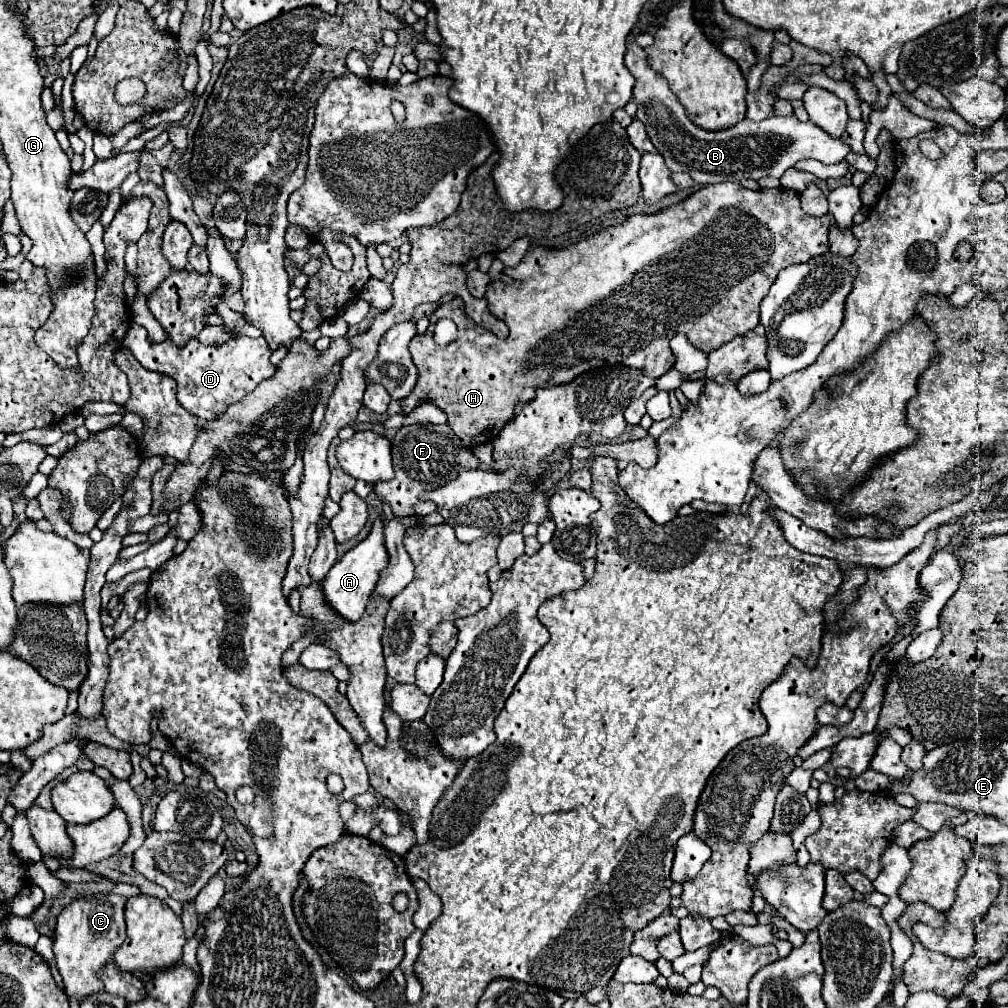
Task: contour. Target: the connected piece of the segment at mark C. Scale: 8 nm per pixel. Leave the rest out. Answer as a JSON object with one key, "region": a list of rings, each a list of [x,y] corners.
{"region":[[[113,893],[93,895],[89,899],[75,899],[57,917],[53,953],[57,969],[63,977],[65,995],[69,999],[83,1003],[87,997],[103,991],[103,983],[99,981],[99,969],[103,969],[113,959],[115,951],[125,939],[125,901],[127,897]]]}

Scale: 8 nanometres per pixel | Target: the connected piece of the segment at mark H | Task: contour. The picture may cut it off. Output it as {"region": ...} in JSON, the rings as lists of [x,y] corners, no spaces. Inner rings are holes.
{"region":[[[719,183],[719,185],[705,185],[701,187],[699,191],[695,191],[693,195],[681,199],[679,203],[671,205],[671,207],[665,207],[657,213],[635,213],[631,217],[627,217],[621,225],[613,225],[609,229],[603,229],[587,239],[581,239],[579,243],[567,247],[567,249],[553,249],[553,247],[531,247],[525,257],[521,259],[521,265],[517,267],[507,267],[507,275],[515,279],[513,285],[507,285],[503,283],[501,279],[499,281],[491,281],[487,285],[487,293],[485,293],[485,299],[493,311],[493,315],[497,315],[499,319],[503,319],[507,325],[509,325],[509,337],[507,339],[497,339],[491,331],[475,325],[475,321],[471,317],[467,317],[465,313],[465,303],[463,299],[455,297],[447,303],[441,303],[439,309],[431,315],[429,319],[429,329],[425,331],[425,335],[421,337],[415,337],[411,343],[409,343],[409,351],[413,355],[413,363],[417,365],[419,369],[419,381],[417,381],[417,387],[413,389],[413,393],[401,401],[401,411],[403,413],[411,413],[415,407],[417,407],[417,401],[419,399],[429,399],[433,401],[435,405],[439,405],[445,413],[447,413],[447,421],[451,425],[451,429],[455,431],[457,437],[463,439],[463,443],[467,447],[475,447],[479,443],[487,443],[487,441],[493,441],[499,431],[503,429],[503,425],[513,419],[513,411],[515,411],[515,405],[517,403],[529,403],[531,397],[535,397],[535,387],[537,385],[561,385],[561,383],[569,383],[573,381],[579,373],[583,371],[589,371],[593,367],[599,367],[603,363],[609,363],[609,365],[629,365],[629,367],[637,367],[637,369],[643,369],[647,377],[661,377],[663,373],[667,373],[673,363],[675,363],[675,357],[673,357],[673,351],[669,347],[669,341],[675,337],[675,333],[679,331],[679,325],[683,323],[683,333],[685,337],[697,347],[697,349],[703,349],[703,351],[713,351],[717,349],[719,345],[723,345],[725,341],[731,341],[733,337],[737,335],[743,335],[751,329],[755,329],[755,325],[759,323],[759,305],[763,301],[763,297],[769,293],[769,287],[771,283],[777,279],[779,271],[785,269],[787,265],[799,265],[803,261],[811,261],[815,257],[819,257],[821,253],[827,253],[829,251],[829,231],[831,227],[835,225],[835,219],[831,213],[825,213],[821,217],[811,217],[811,215],[805,215],[799,207],[799,199],[797,199],[797,191],[791,191],[791,189],[783,189],[783,187],[777,187],[777,189],[757,189],[757,191],[751,191],[751,189],[745,189],[741,187],[739,183]],[[441,317],[449,317],[457,323],[457,329],[459,329],[459,335],[457,339],[439,349],[435,343],[433,343],[433,327],[435,323],[441,319]]]}

